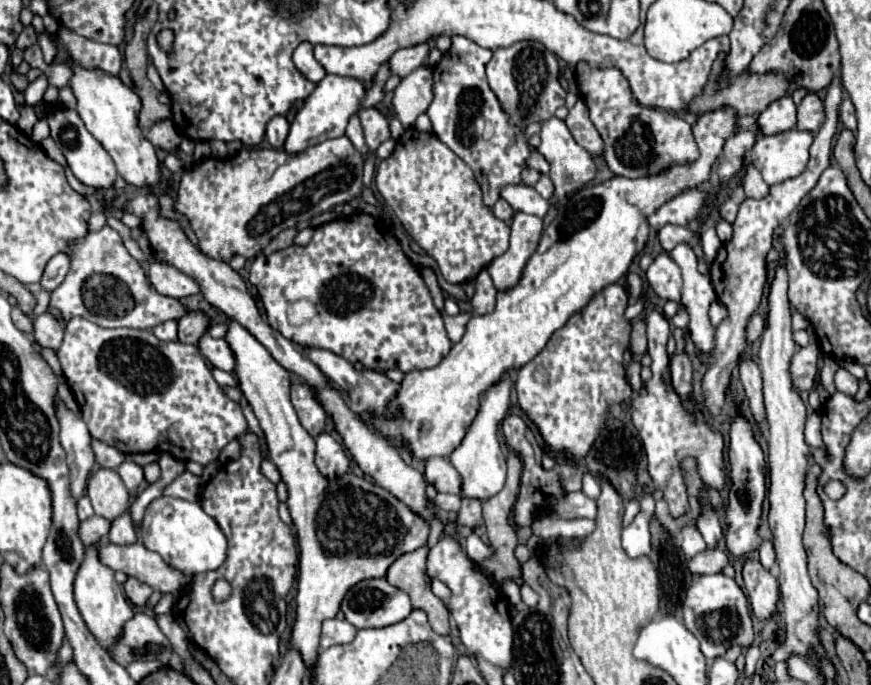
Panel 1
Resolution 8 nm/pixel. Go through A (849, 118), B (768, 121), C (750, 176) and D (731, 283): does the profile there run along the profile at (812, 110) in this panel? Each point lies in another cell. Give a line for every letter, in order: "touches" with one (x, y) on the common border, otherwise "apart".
A: apart
B: touches (796, 117)
C: apart
D: touches (824, 115)

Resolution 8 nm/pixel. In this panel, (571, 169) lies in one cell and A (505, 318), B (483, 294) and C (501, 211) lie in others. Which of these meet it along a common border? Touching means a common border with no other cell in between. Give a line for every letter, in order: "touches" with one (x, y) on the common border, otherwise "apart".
A: touches (574, 192)
B: apart
C: apart

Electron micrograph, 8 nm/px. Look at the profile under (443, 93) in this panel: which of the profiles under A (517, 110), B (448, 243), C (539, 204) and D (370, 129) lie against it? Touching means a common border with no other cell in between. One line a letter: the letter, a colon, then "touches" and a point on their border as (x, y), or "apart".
A: touches (497, 96)
B: touches (449, 148)
C: touches (506, 185)
D: apart

